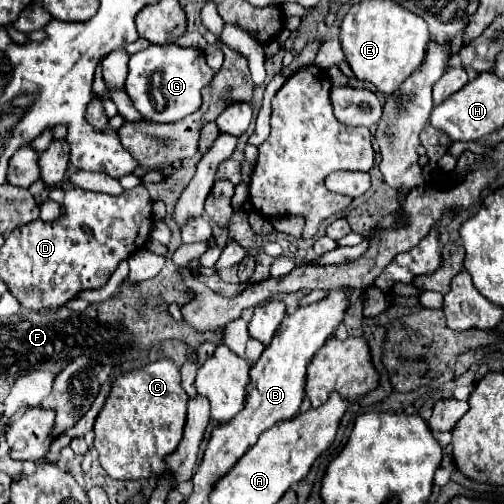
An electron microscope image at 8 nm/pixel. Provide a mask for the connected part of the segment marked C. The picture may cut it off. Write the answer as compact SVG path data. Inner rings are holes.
M158 360L142 370L118 376L94 424L94 448L108 476L140 480L162 476L166 456L178 448L186 422L188 394L180 386L180 370L172 360Z

